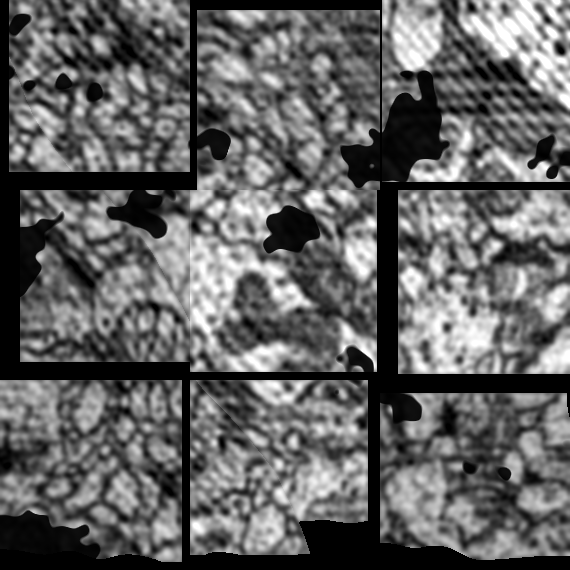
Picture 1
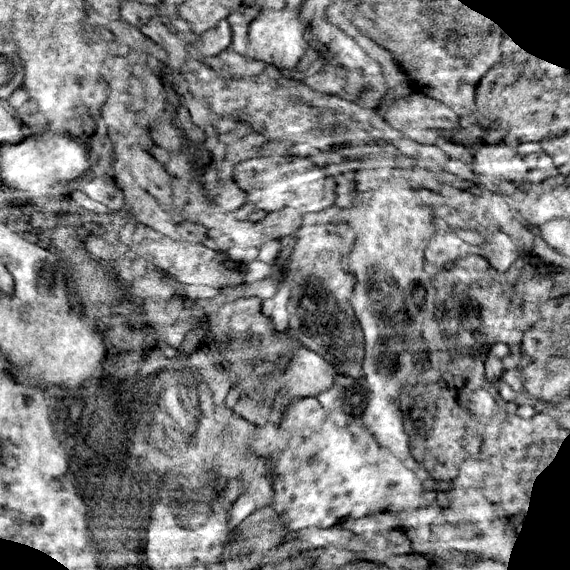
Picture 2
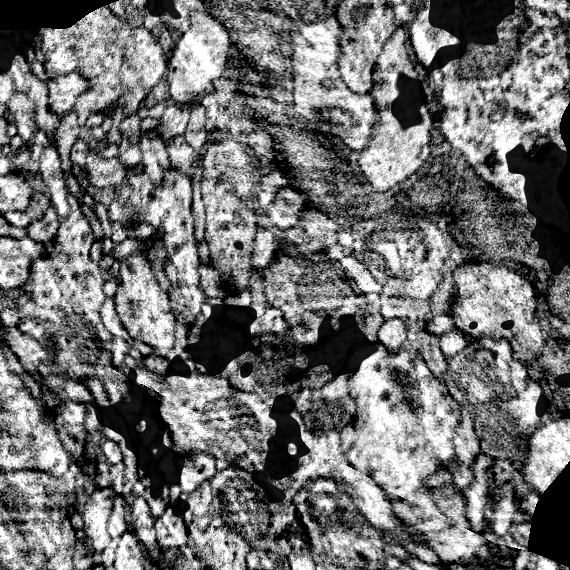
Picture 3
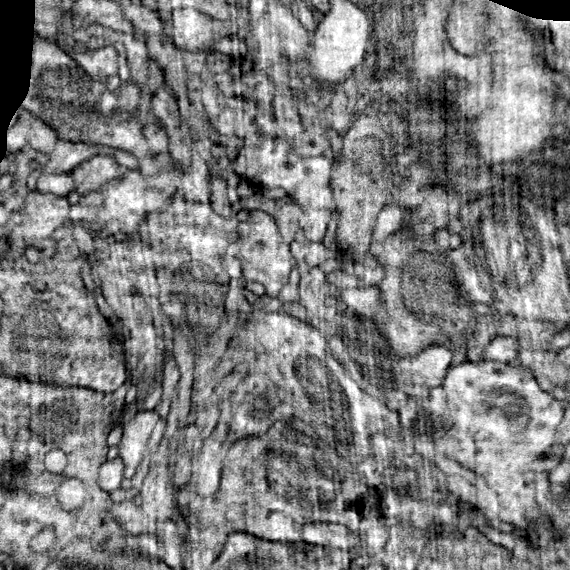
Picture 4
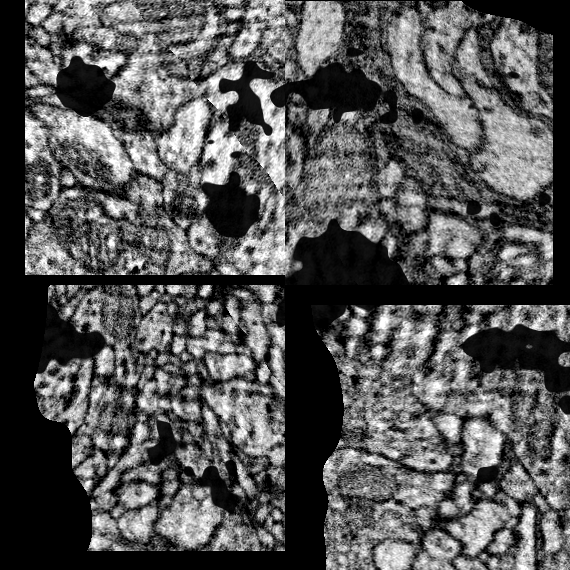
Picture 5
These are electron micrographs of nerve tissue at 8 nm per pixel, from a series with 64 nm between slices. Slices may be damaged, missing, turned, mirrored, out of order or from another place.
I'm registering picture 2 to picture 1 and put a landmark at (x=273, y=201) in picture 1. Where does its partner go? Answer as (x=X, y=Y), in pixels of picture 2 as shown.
(x=299, y=268)

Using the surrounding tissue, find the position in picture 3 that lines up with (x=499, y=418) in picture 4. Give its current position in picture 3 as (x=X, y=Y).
(x=395, y=408)

